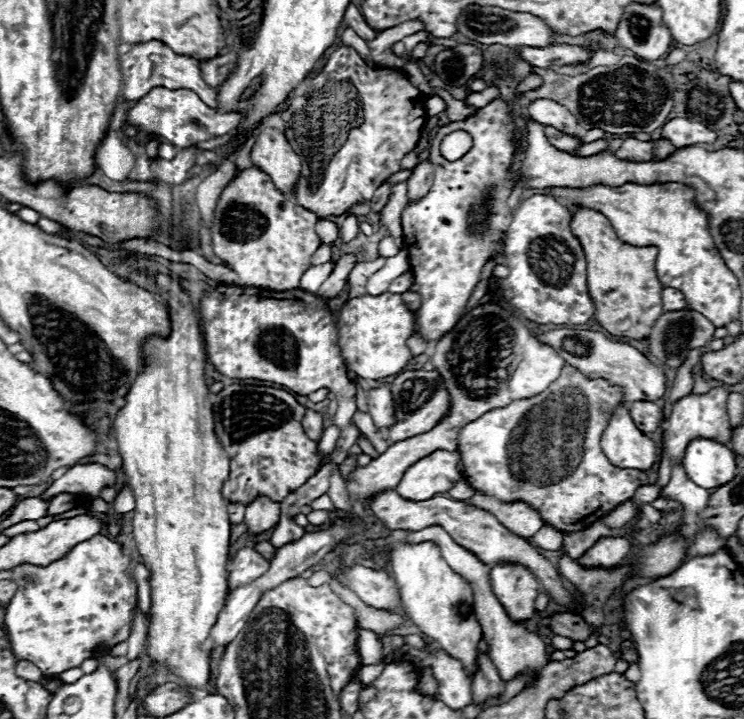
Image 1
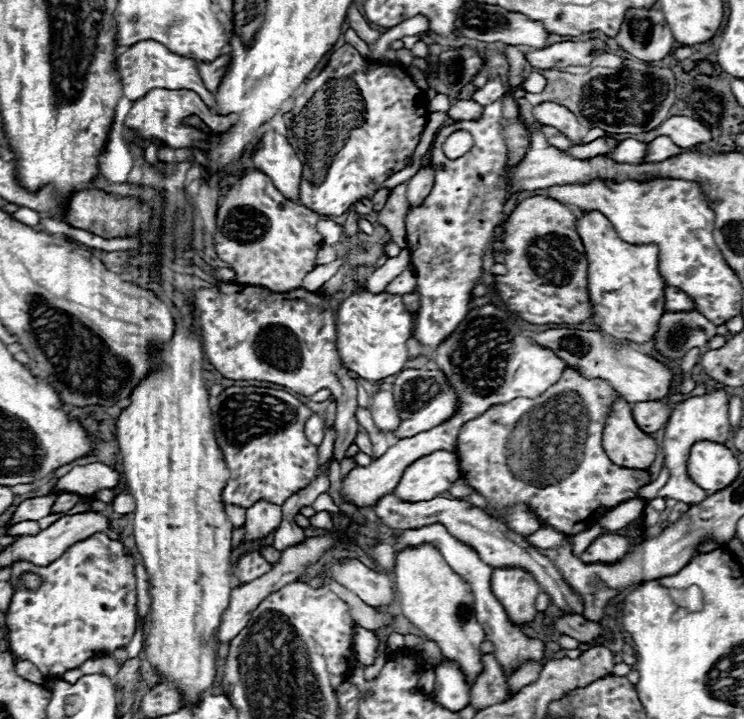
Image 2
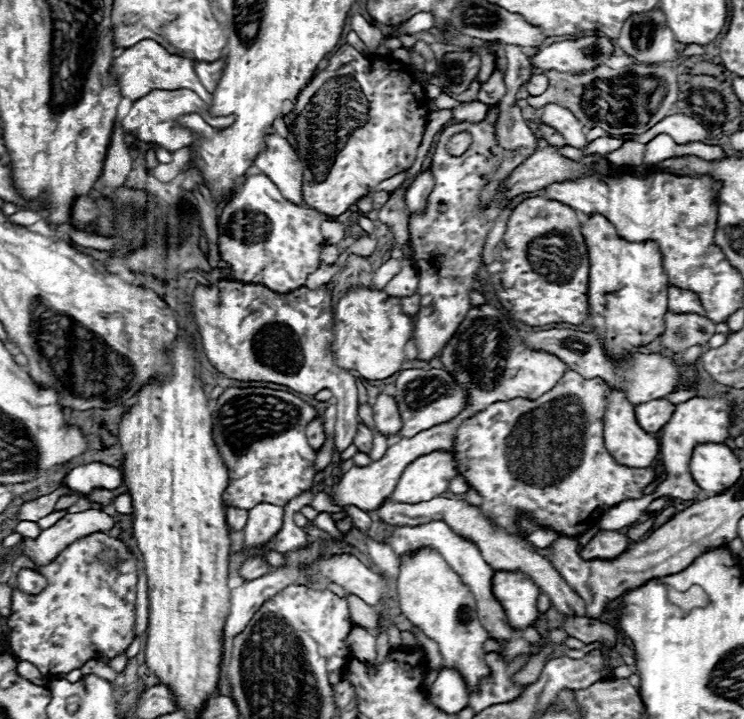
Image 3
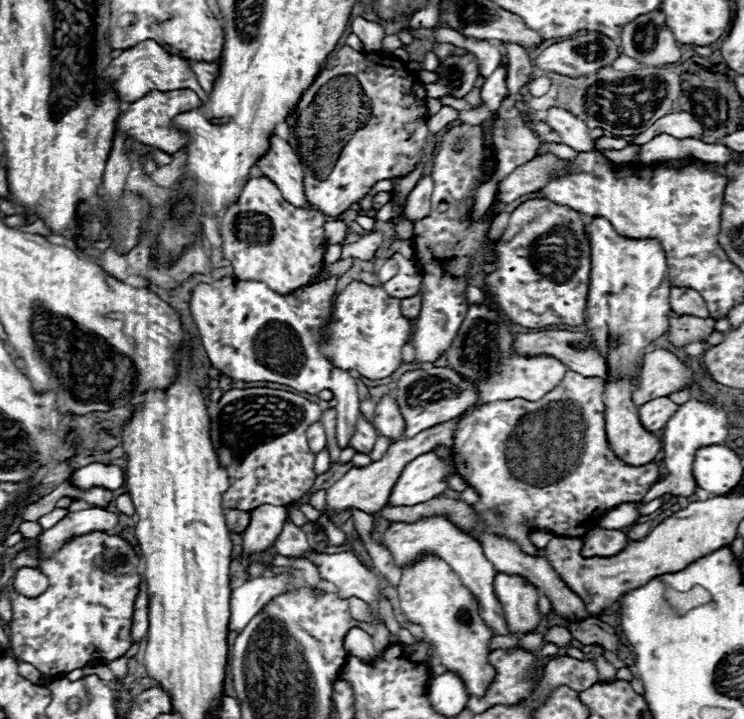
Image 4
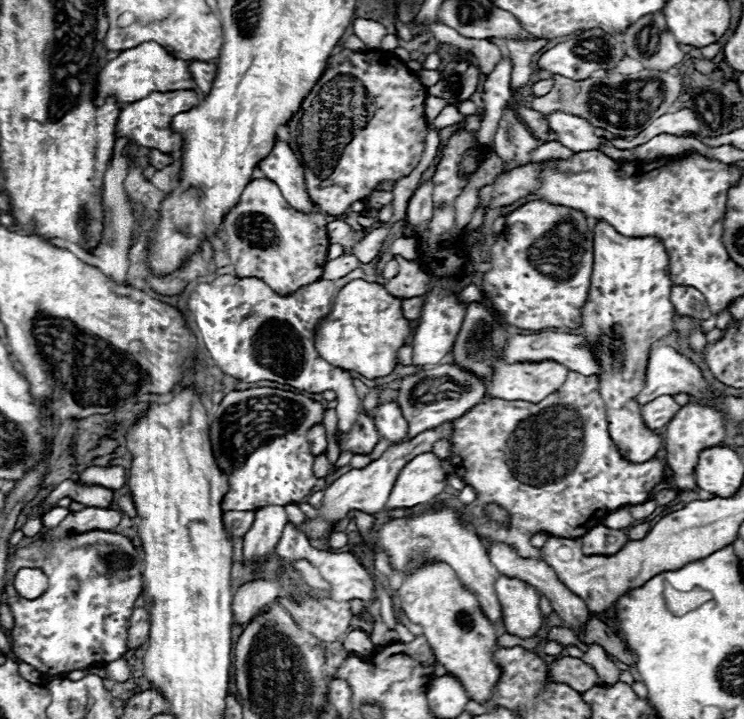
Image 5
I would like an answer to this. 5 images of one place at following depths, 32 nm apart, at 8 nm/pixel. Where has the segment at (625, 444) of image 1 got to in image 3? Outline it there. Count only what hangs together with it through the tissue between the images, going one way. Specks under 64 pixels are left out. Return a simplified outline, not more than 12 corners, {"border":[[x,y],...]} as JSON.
{"border":[[616,388],[608,398],[604,446],[618,464],[648,468],[658,440],[638,426]]}

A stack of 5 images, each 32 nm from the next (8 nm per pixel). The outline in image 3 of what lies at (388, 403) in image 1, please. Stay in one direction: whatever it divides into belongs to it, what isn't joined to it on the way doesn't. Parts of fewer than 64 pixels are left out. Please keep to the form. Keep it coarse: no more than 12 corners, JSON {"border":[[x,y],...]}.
{"border":[[386,392],[378,394],[374,424],[382,434],[398,434],[402,418]]}

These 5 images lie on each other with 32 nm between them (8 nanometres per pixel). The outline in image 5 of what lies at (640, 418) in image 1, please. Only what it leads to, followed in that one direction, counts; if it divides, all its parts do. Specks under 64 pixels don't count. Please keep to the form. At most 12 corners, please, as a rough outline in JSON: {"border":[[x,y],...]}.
{"border":[[672,396],[644,404],[640,408],[650,430],[664,428],[678,410]]}

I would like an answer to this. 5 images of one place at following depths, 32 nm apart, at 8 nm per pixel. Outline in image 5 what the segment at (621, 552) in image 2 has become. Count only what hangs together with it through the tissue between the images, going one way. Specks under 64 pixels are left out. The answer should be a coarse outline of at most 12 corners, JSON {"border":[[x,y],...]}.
{"border":[[598,524],[582,536],[586,556],[612,556],[628,536]]}

